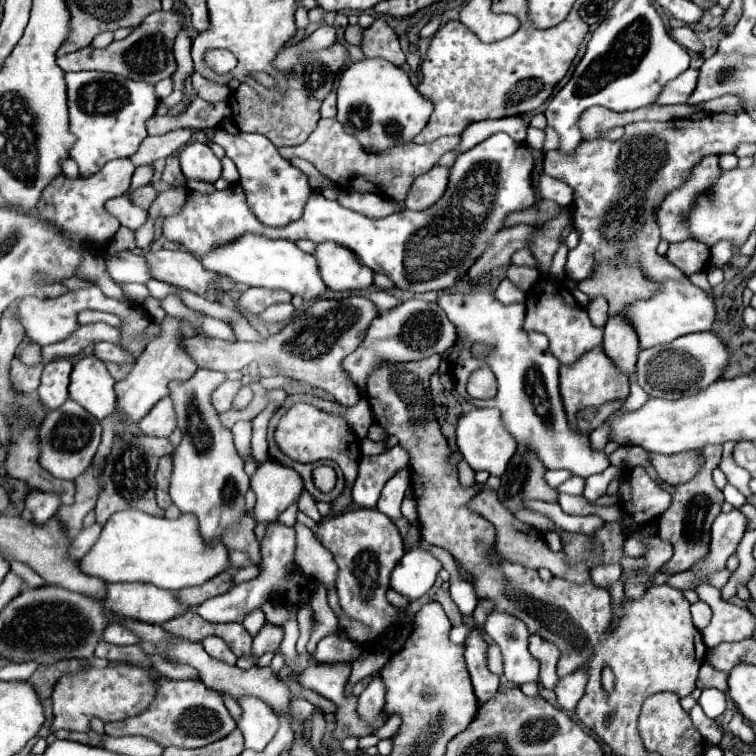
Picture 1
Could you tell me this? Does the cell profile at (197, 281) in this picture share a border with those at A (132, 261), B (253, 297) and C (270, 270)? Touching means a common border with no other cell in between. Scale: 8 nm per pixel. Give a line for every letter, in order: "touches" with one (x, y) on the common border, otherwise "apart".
A: touches (148, 265)
B: apart
C: touches (208, 269)

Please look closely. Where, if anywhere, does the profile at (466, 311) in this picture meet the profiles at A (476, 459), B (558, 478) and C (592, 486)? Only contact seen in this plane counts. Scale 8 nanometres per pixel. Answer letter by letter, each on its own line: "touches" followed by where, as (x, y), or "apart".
A: touches (501, 420)
B: touches (562, 469)
C: touches (597, 473)

